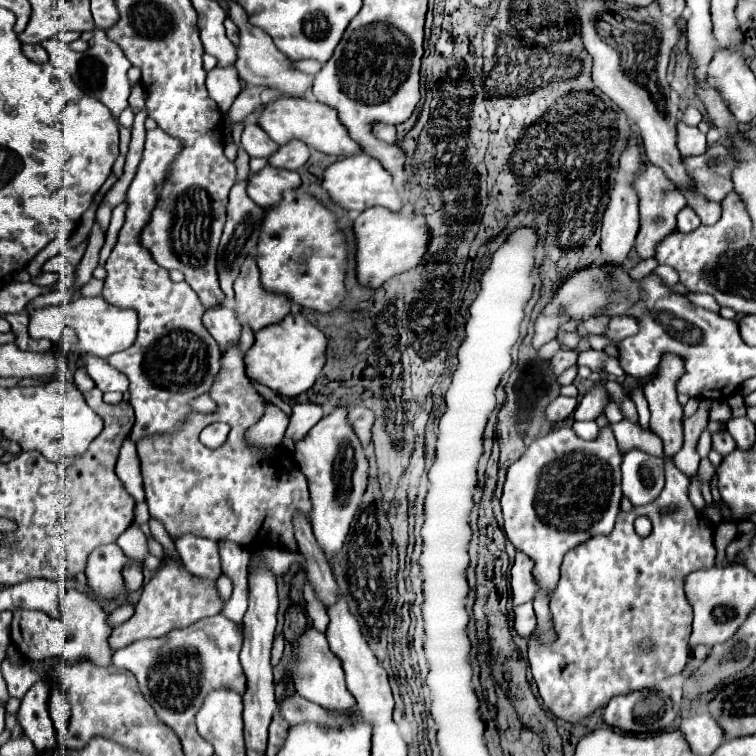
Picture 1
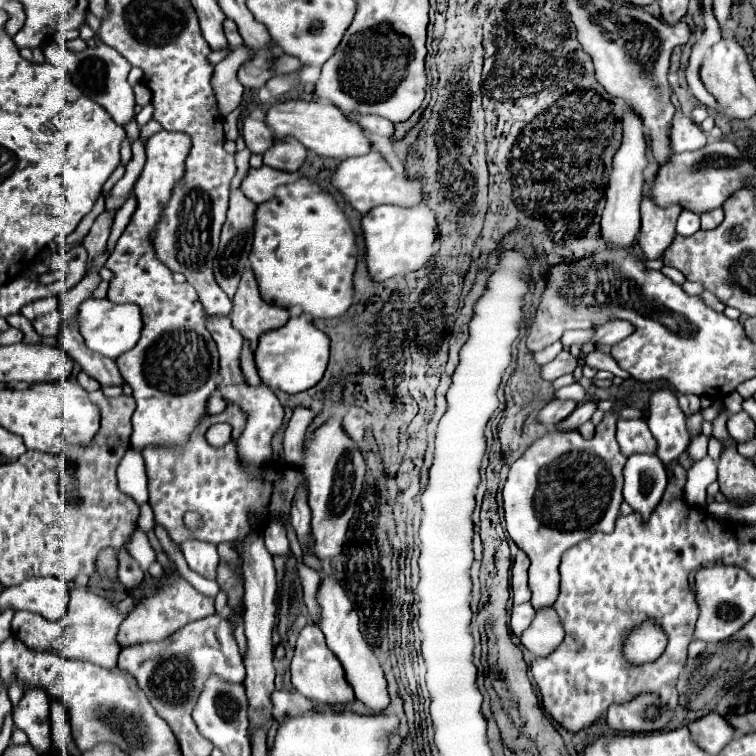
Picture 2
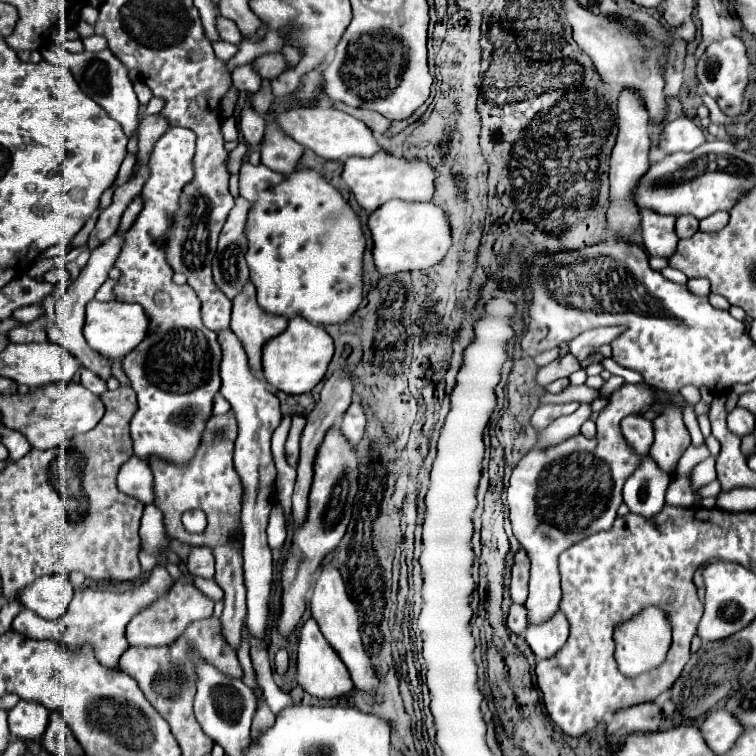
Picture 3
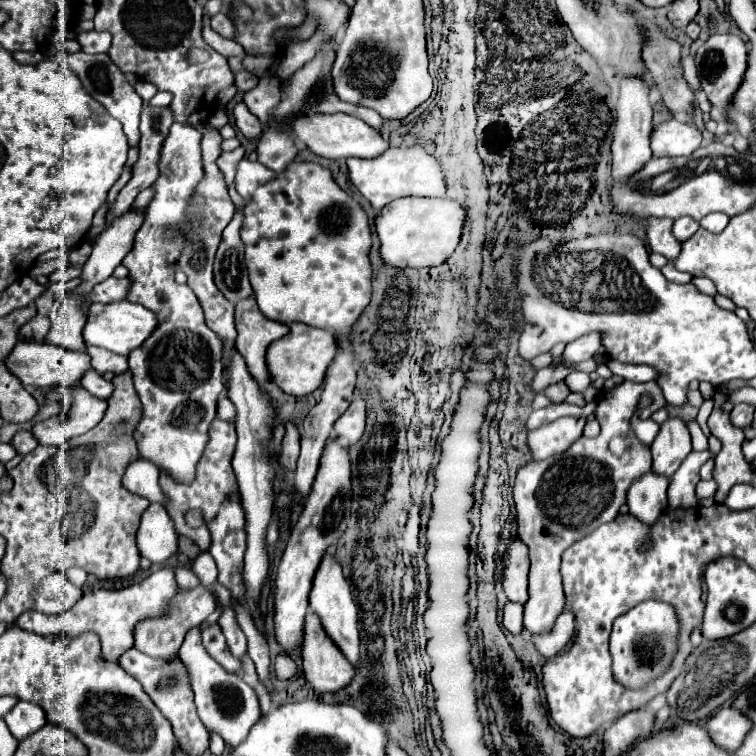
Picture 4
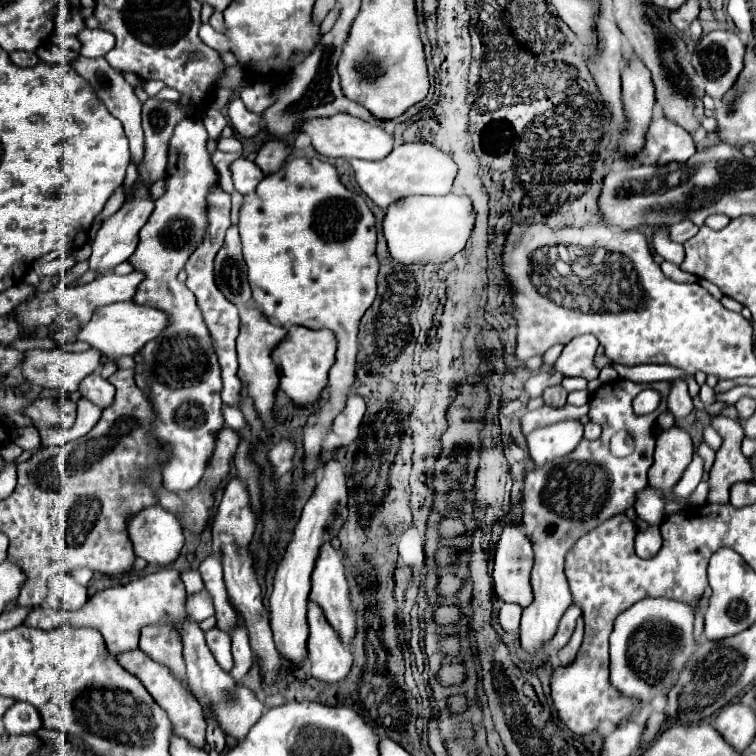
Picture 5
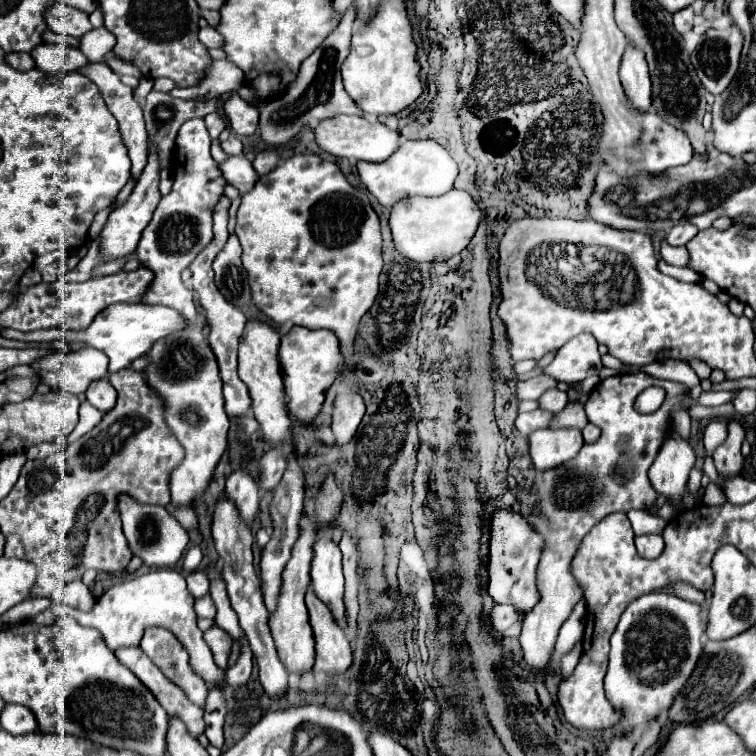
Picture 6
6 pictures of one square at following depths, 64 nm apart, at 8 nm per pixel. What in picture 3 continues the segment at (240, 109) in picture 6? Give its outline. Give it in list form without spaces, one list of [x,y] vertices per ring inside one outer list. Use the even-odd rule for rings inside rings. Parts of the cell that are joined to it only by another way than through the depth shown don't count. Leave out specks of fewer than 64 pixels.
[[[244,106],[240,110],[240,130],[252,148],[260,148],[260,142],[264,138],[264,120],[250,106]]]

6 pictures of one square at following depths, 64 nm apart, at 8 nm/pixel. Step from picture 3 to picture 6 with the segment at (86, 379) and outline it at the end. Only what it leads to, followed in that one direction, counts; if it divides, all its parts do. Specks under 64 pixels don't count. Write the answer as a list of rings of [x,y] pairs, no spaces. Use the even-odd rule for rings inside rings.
[[[98,380],[98,382],[90,384],[90,388],[86,392],[86,398],[90,400],[92,406],[96,406],[100,412],[106,414],[106,412],[110,412],[116,406],[118,392],[108,380]]]

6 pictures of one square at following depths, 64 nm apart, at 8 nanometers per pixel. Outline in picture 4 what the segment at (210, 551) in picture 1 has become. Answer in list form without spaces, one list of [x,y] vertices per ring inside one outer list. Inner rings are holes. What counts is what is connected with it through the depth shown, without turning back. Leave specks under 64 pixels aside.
[[[202,552],[196,556],[192,572],[200,578],[202,586],[206,586],[208,590],[218,582],[218,568],[216,568],[216,562],[212,560],[210,552]]]

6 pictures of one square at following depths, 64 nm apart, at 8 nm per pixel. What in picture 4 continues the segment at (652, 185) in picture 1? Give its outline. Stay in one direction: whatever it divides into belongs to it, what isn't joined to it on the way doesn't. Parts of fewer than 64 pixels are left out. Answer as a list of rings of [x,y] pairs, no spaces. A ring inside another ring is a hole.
[[[648,220],[648,246],[652,252],[658,252],[668,260],[676,260],[680,254],[680,242],[672,236],[672,220]]]

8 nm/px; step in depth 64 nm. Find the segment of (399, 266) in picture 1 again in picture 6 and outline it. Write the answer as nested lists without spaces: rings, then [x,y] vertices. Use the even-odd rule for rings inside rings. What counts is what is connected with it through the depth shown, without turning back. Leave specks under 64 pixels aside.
[[[454,188],[448,194],[436,198],[412,196],[400,200],[396,206],[392,206],[390,230],[400,254],[416,262],[436,262],[448,260],[458,252],[462,252],[468,246],[470,238],[474,236],[480,220],[482,210],[472,200],[472,196],[464,190]]]

